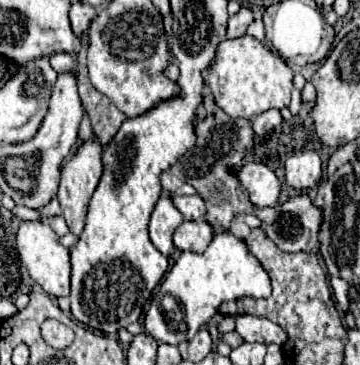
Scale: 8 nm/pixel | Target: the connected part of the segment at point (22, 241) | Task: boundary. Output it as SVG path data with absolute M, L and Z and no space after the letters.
M42 220L34 222L20 222L16 232L16 246L18 254L22 258L22 264L26 266L28 274L34 282L38 282L44 292L50 296L68 296L70 294L70 248L60 244L60 236L52 230L52 226L44 224Z

